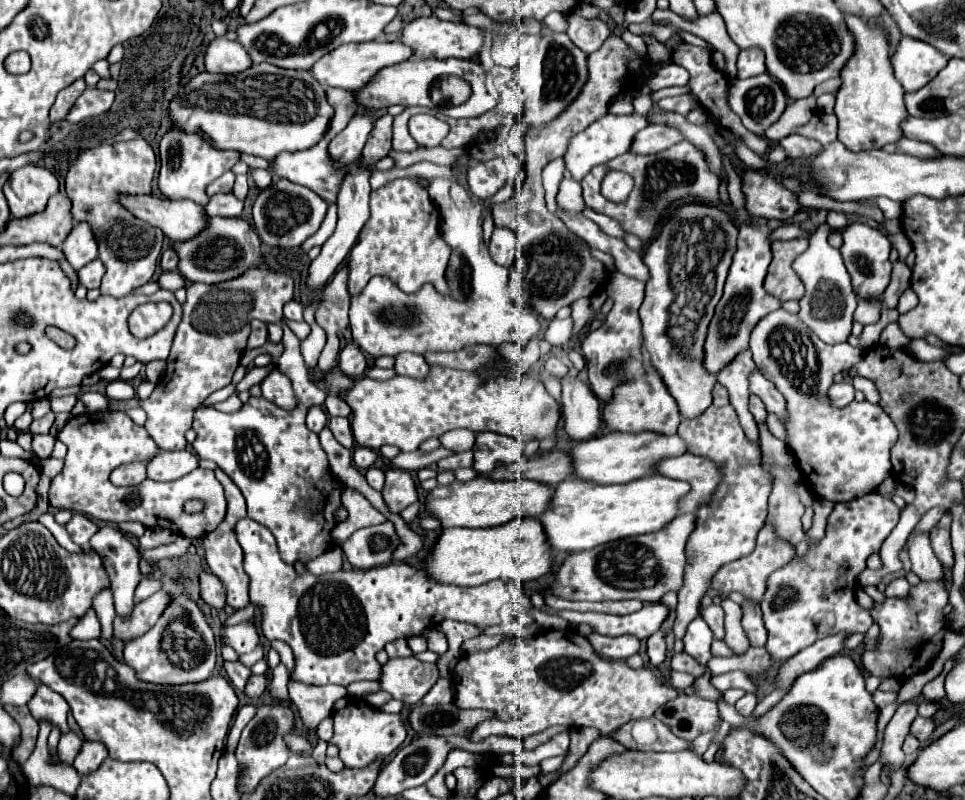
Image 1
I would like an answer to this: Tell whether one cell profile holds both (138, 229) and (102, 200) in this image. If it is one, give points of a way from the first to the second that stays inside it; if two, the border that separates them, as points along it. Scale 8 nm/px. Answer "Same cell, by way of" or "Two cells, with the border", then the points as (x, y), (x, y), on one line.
Same cell, by way of (112, 221)

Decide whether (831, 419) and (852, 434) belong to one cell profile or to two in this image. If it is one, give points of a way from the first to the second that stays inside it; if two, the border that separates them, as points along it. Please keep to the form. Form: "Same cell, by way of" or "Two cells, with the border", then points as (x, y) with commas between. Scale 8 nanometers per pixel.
Same cell, by way of (841, 428)

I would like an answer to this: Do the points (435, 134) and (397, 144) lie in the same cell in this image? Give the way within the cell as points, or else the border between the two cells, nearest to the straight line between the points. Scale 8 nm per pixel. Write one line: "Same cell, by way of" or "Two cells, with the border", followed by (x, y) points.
Two cells, with the border (417, 147), (416, 141), (409, 133), (408, 124), (410, 118), (417, 113), (431, 113), (431, 115), (438, 116)

